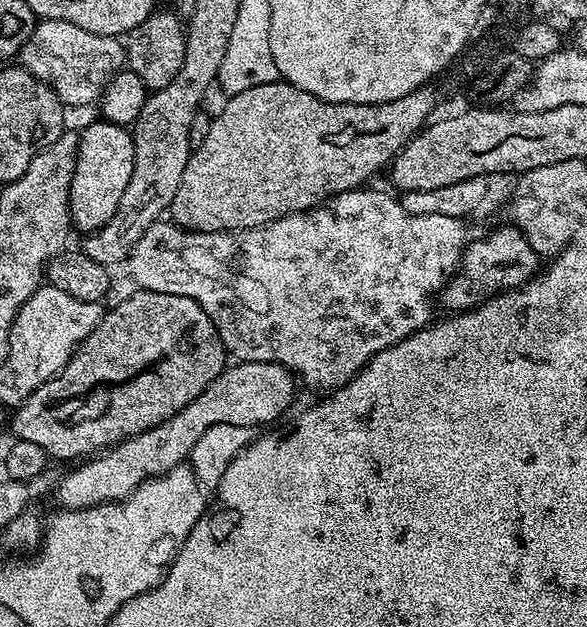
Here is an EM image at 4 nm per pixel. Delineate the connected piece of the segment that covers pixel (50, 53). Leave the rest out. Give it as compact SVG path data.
M40 20L32 29L30 40L22 44L18 55L19 65L38 80L45 82L59 96L65 107L88 106L99 103L108 81L119 74L126 62L126 50L120 38L94 36L94 32L85 32L75 24L66 24L66 20Z

